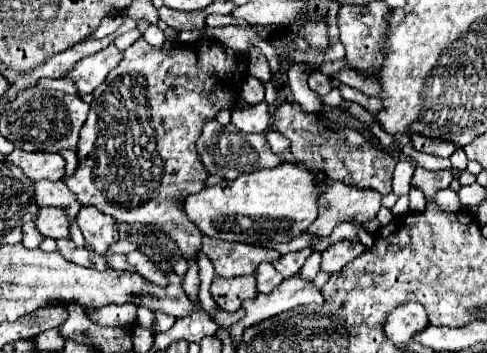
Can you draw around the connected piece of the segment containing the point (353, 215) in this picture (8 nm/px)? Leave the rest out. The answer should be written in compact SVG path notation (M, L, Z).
M329 182L323 190L327 208L321 206L317 220L307 228L307 232L329 236L341 222L371 222L373 218L377 218L377 212L383 206L381 198L383 196L379 196L379 192L349 186L343 182Z

